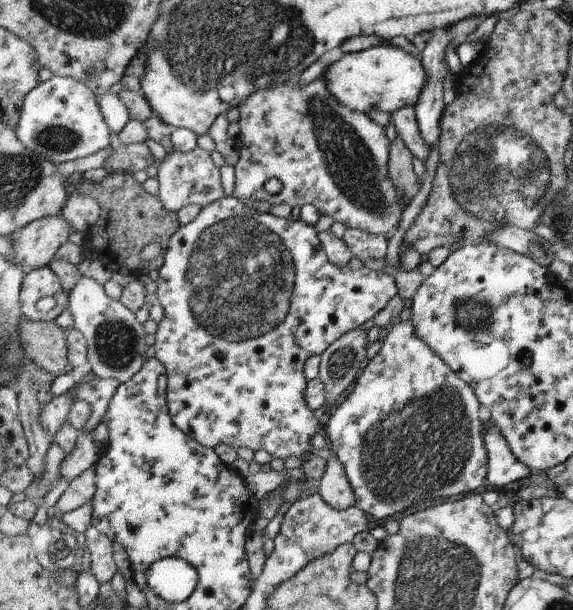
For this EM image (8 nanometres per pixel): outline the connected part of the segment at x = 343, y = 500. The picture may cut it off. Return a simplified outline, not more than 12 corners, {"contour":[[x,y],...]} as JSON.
{"contour":[[326,460],[317,493],[336,510],[356,504],[343,464]]}

